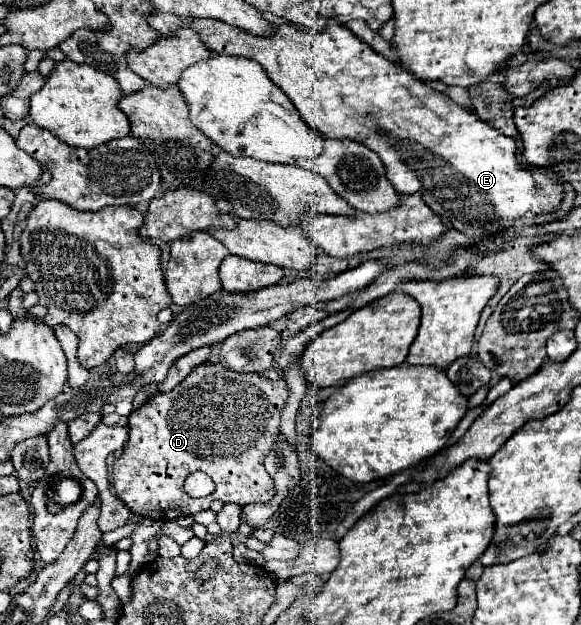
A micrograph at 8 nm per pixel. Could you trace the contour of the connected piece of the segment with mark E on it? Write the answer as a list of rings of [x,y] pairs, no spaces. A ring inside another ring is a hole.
[[[195,18],[189,22],[189,28],[193,28],[215,54],[235,54],[259,62],[311,128],[325,138],[349,138],[371,148],[383,160],[387,178],[399,194],[419,192],[435,214],[475,240],[511,226],[519,216],[551,212],[561,204],[563,188],[535,188],[533,174],[521,168],[515,158],[517,146],[513,138],[503,136],[497,128],[479,120],[473,110],[465,110],[429,82],[415,78],[403,66],[365,46],[347,26],[335,22],[335,18],[327,18],[325,28],[317,34],[305,26],[285,22],[273,24],[271,36],[255,36],[215,18]]]

